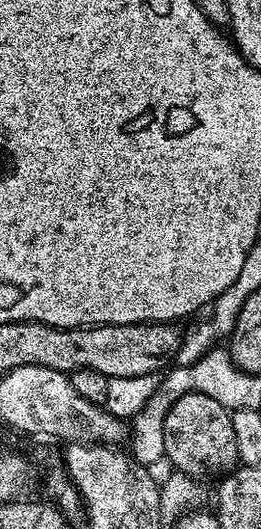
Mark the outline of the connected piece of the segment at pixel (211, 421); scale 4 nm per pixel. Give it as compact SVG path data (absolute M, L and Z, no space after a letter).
M187 393L171 405L163 425L161 443L165 446L164 458L174 463L176 470L185 475L217 475L224 477L237 470L237 445L233 417L229 408L219 405L207 393Z

